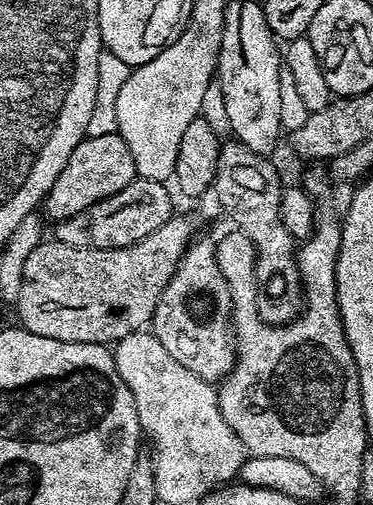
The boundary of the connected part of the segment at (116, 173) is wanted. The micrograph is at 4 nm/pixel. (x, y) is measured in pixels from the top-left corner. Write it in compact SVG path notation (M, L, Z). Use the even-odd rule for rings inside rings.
M117 132L111 134L90 133L71 152L67 164L63 164L63 172L55 180L55 184L45 194L43 211L54 223L83 212L99 200L107 196L115 196L115 192L123 192L127 184L138 177L135 162L131 158L131 149Z

